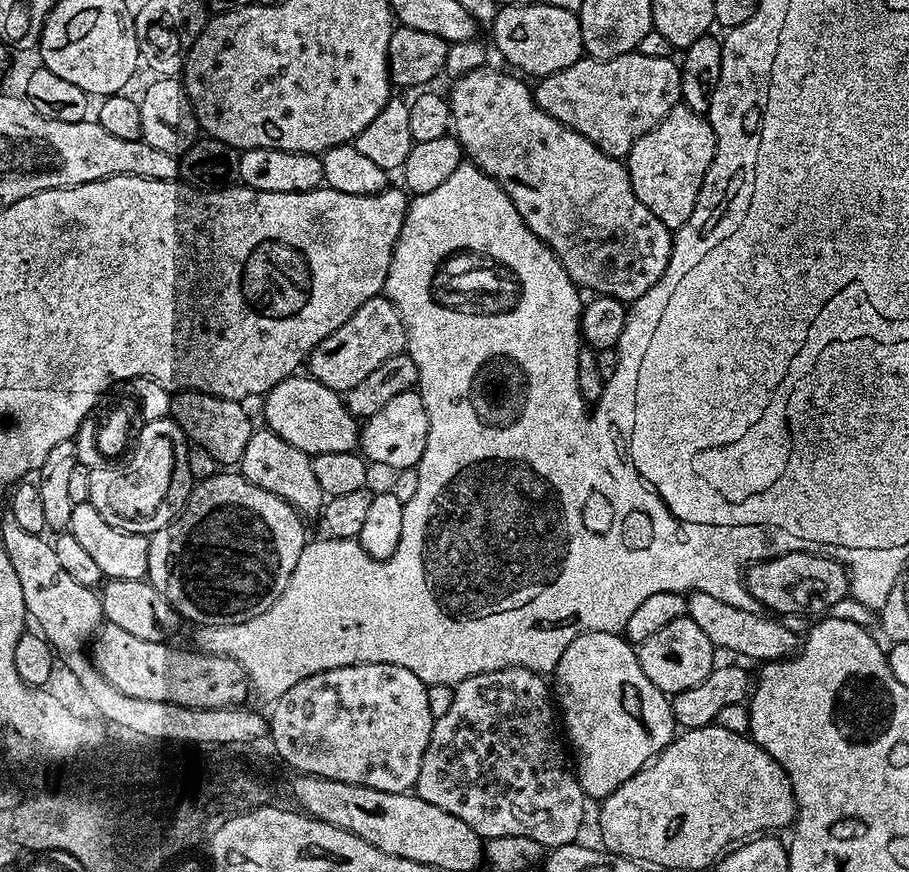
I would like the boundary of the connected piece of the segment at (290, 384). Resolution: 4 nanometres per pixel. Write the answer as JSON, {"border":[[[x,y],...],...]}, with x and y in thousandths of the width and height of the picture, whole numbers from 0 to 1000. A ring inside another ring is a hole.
{"border":[[[338,429],[316,431],[314,436],[306,438],[306,443],[298,445],[289,455],[288,462],[290,462],[290,482],[295,485],[292,486],[294,494],[306,498],[315,507],[319,507],[319,511],[328,511],[328,516],[339,519],[340,523],[393,517],[397,492],[393,478],[385,475],[375,451],[354,443],[354,438],[343,435],[342,431]]]}

